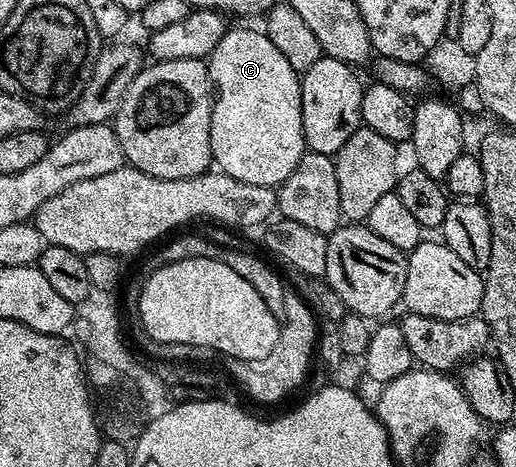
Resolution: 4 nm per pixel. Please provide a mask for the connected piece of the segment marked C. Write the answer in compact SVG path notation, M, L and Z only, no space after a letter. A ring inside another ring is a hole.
M228 29L207 59L208 77L214 91L210 148L213 163L223 173L234 176L234 180L276 188L294 172L298 160L306 152L302 132L301 75L290 68L286 56L270 44L268 35L256 30Z

